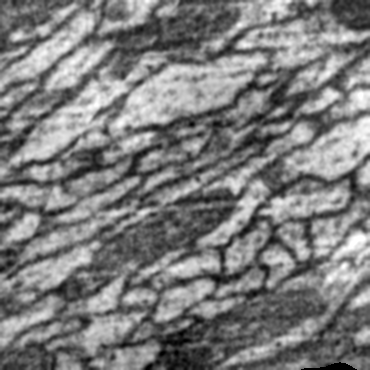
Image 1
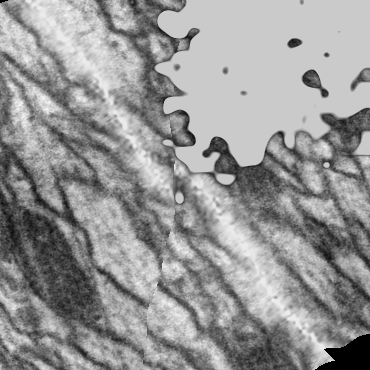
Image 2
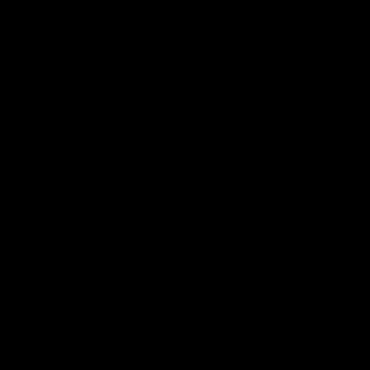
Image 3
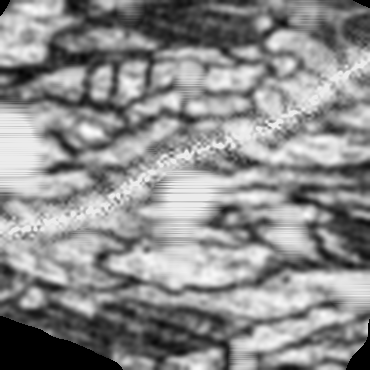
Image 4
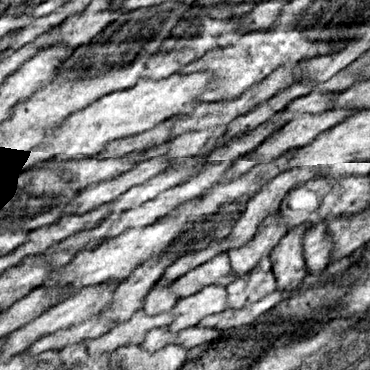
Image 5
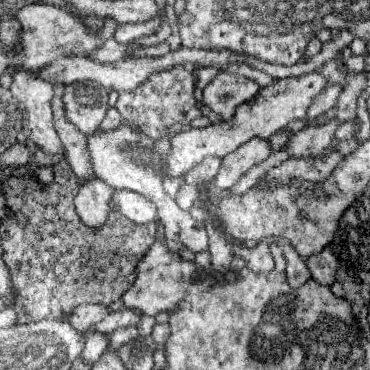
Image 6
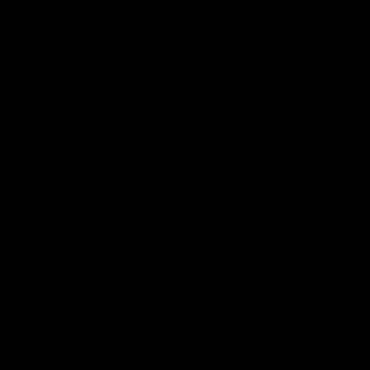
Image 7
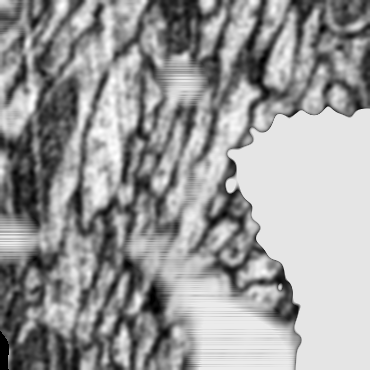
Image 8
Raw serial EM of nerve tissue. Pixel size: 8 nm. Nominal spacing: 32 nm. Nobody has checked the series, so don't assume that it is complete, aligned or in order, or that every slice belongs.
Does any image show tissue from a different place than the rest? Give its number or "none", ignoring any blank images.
6

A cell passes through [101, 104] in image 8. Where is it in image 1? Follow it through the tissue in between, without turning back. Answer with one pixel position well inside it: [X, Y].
[182, 91]

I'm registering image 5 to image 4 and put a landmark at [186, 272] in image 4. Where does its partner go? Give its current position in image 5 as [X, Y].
[139, 100]

